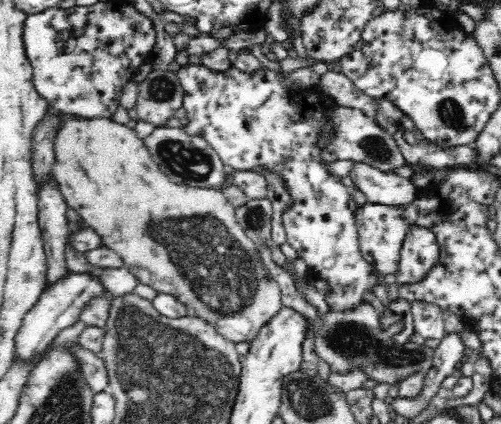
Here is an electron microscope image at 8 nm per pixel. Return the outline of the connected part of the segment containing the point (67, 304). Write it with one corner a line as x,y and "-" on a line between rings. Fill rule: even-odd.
73,273
69,275
69,278
65,278
61,284
57,284
50,291
42,293
37,304
25,315
24,324
20,328
21,332
17,336
18,358
29,360
42,352
60,330
70,327
77,321
81,306
91,296
104,294
103,289
100,281
93,277

